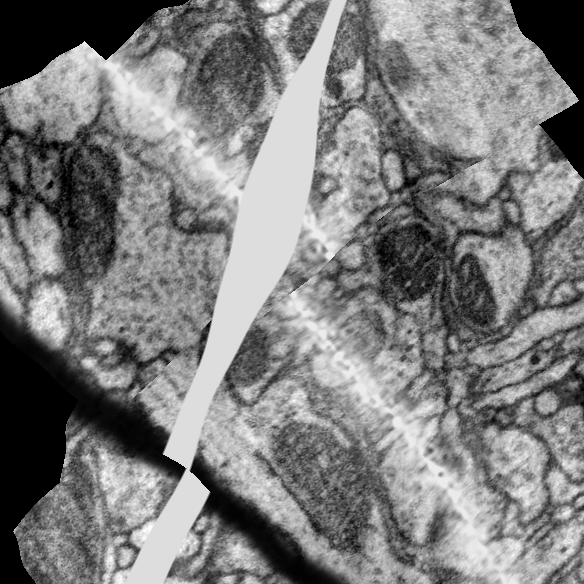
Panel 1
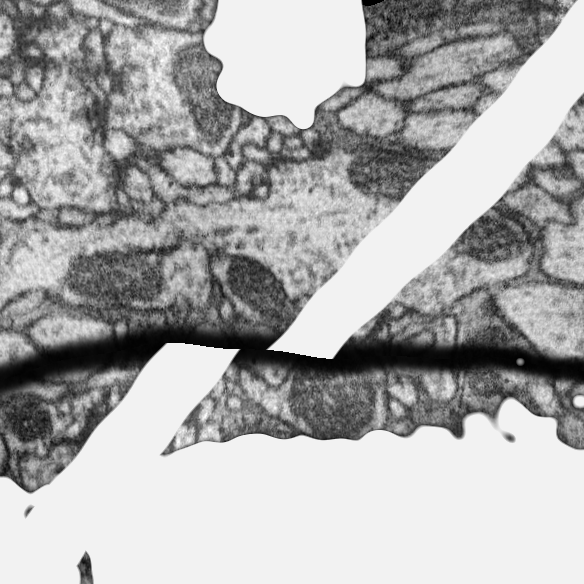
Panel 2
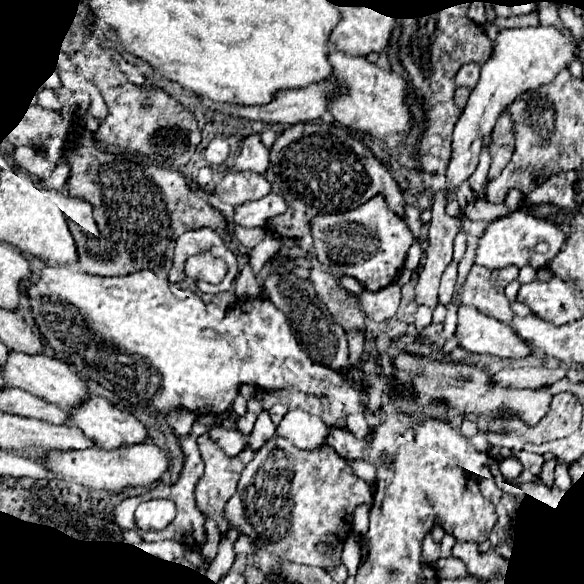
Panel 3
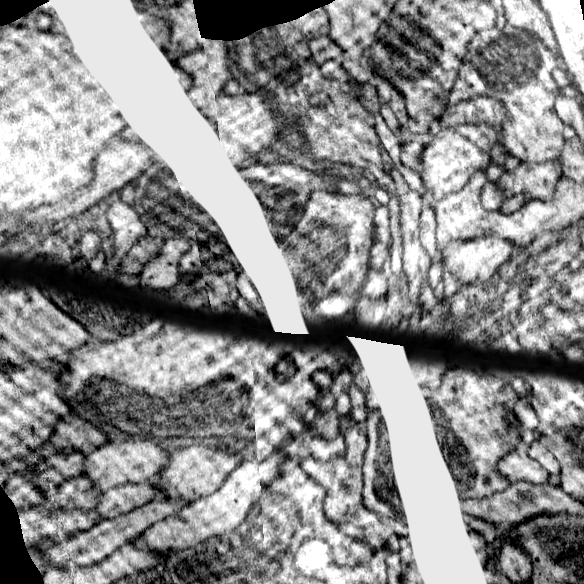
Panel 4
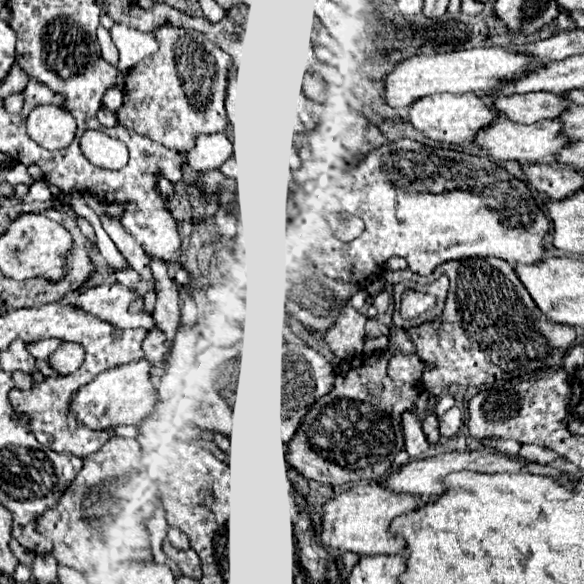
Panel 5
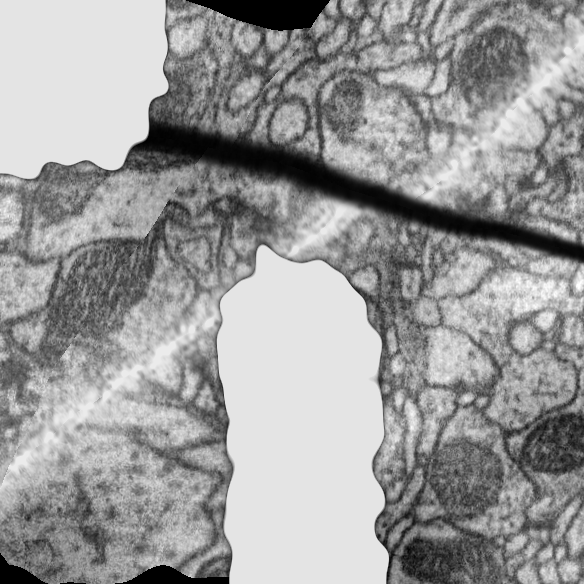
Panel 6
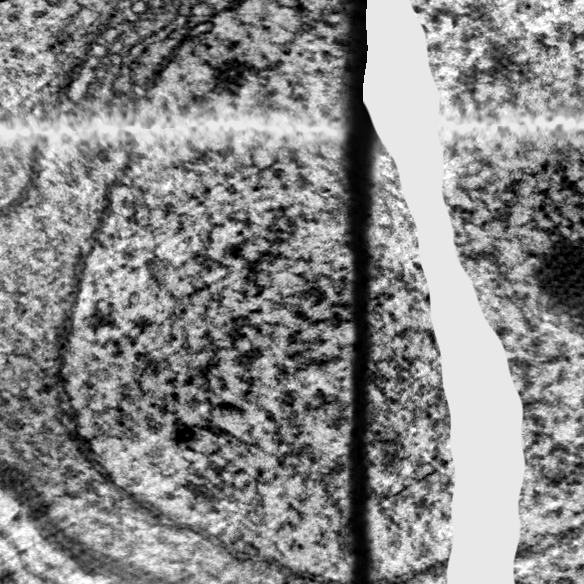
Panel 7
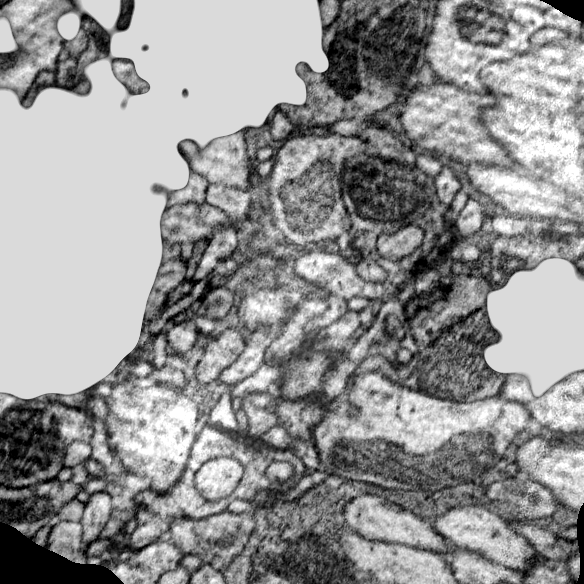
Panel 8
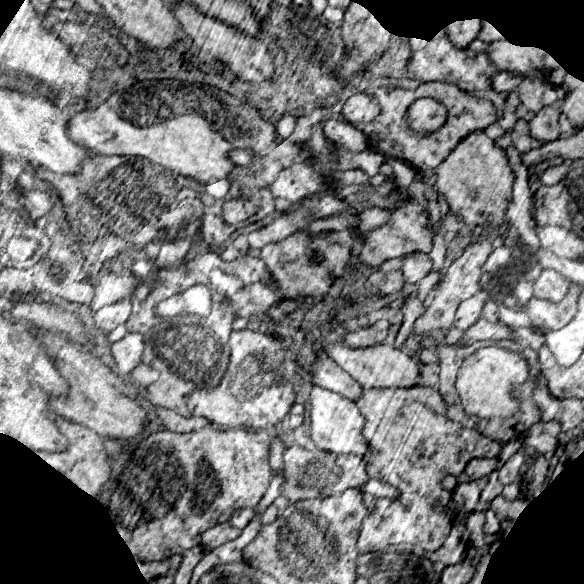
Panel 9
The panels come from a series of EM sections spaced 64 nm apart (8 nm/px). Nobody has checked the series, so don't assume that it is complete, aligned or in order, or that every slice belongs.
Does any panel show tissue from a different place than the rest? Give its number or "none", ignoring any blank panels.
7

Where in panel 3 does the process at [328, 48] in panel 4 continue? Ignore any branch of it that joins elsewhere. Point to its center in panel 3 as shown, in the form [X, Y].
[469, 76]

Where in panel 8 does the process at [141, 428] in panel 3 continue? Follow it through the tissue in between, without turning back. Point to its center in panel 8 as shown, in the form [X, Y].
[376, 517]

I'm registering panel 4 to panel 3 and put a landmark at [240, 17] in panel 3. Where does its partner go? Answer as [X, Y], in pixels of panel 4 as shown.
[34, 109]

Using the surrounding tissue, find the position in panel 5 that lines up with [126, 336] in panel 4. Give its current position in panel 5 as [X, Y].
[475, 254]

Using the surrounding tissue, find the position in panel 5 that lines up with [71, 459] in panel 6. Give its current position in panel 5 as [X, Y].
[535, 506]

